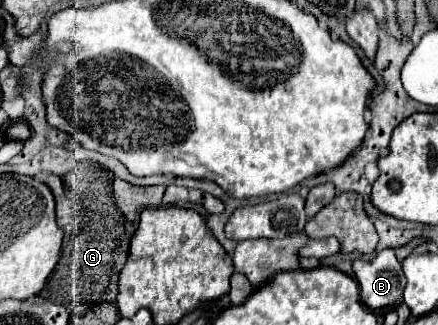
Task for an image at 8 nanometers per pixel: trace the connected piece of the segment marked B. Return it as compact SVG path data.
M382 249L372 261L354 259L352 269L360 285L360 299L368 309L390 309L402 303L404 273L394 249Z

